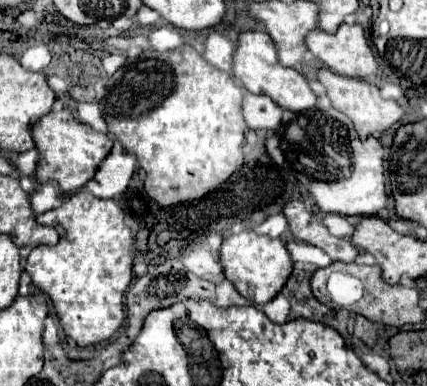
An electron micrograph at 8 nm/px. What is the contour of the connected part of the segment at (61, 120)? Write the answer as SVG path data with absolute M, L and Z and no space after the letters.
M72 109L52 111L44 115L32 129L36 149L40 153L38 167L36 167L36 179L38 183L46 183L50 179L58 181L60 191L70 193L82 189L96 173L98 165L106 159L106 155L112 149L112 139L106 133L94 131L90 125L84 125L76 119Z

